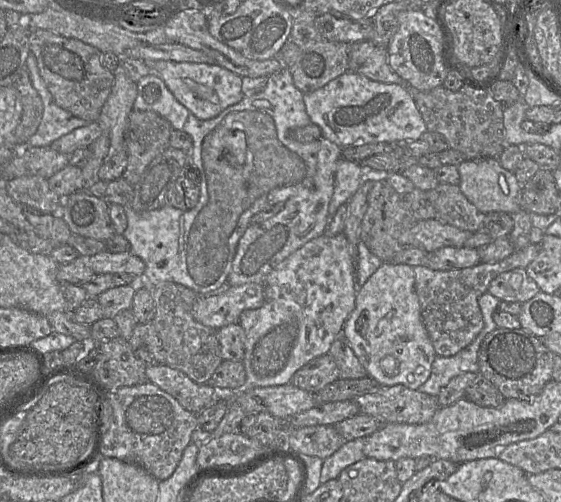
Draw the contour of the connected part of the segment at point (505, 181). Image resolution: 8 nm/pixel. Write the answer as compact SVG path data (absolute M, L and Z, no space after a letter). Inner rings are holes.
M497 158L465 160L457 167L460 174L459 188L461 192L480 212L512 214L521 209L521 185L514 173L504 169Z

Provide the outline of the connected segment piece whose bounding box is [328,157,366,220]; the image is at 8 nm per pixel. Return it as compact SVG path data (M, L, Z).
M342 157L338 160L334 192L328 207L329 220L342 204L350 201L365 180L366 171L360 163Z

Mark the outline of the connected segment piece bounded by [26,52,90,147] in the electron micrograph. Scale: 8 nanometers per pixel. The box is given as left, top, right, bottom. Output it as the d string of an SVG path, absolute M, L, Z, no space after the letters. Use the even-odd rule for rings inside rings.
M31 52L26 59L26 67L29 71L32 85L43 102L41 122L36 133L28 139L27 147L50 146L52 142L62 136L90 123L73 116L70 112L62 109L55 103L39 73L36 57Z

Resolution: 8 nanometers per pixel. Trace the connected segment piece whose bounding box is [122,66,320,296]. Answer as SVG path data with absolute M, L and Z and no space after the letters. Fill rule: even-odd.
M283 66L283 68L277 73L271 75L268 78L268 82L262 92L256 93L252 96L244 97L240 102L229 106L224 111L222 111L219 115L212 119L208 120L200 120L196 116L194 116L184 105L182 105L172 94L172 92L168 89L164 81L155 73L150 73L144 77L142 77L137 82L137 97L133 104L134 110L145 110L145 111L154 111L164 117L169 121L173 129L176 130L184 130L187 134L189 134L193 141L193 146L191 152L188 155L188 162L191 162L198 168L200 173L200 198L197 205L188 211L183 211L177 208L174 208L170 205L165 205L162 208L150 211L137 213L135 212L129 204L123 206L125 210L125 214L127 217L127 228L122 234L130 243L129 252L137 257L139 257L145 263L145 272L143 277L134 277L134 281L130 284L135 289L137 288L146 288L151 289L166 281L174 282L180 285L183 285L202 296L210 296L209 293L212 291L218 290L220 288L224 288L227 285L227 278L232 269L232 263L236 254L237 246L240 238L243 236L246 229L251 225L251 218L263 211L268 209L269 207L278 204L285 203L291 197L297 195L300 192L303 192L307 188L313 184L313 179L317 169L318 162L318 153L320 150L320 140L315 140L309 143L300 143L293 140L289 136L289 131L293 128L304 127L310 125L311 119L307 114L305 103L304 103L304 93L299 90L293 81L293 77L291 75L290 69L287 66ZM256 100L267 100L270 102L270 108L256 109L254 107L254 101Z

